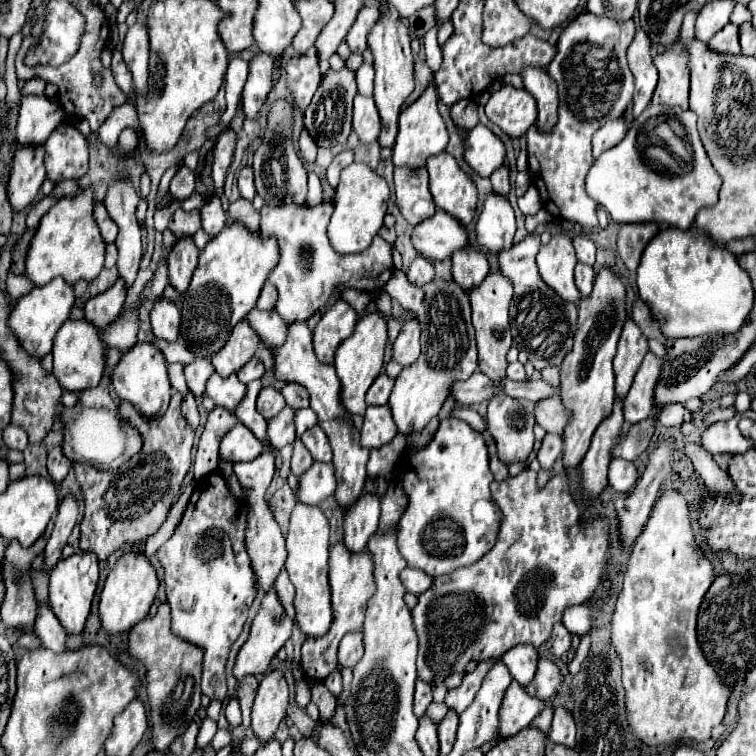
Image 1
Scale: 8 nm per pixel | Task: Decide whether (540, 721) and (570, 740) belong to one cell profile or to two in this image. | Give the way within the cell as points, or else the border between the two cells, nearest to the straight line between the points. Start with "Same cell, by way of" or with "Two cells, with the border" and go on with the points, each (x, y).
Two cells, with the border (547, 736), (548, 732), (550, 732), (550, 726), (552, 726), (555, 707)

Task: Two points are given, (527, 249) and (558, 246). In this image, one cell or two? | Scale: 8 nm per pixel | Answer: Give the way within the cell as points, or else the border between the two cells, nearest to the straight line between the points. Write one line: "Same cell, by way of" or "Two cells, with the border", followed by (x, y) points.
Two cells, with the border (541, 246), (536, 262), (542, 280), (560, 298), (563, 298), (566, 302), (573, 302), (578, 305)

